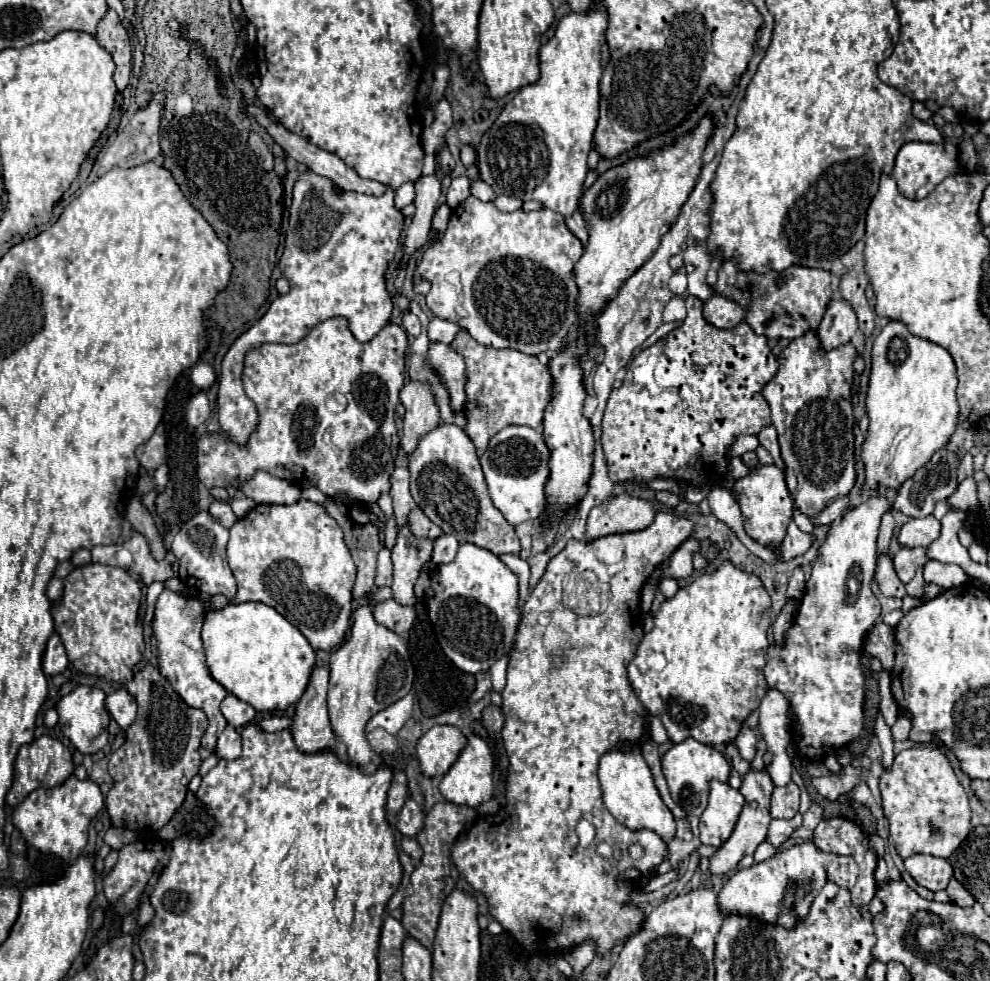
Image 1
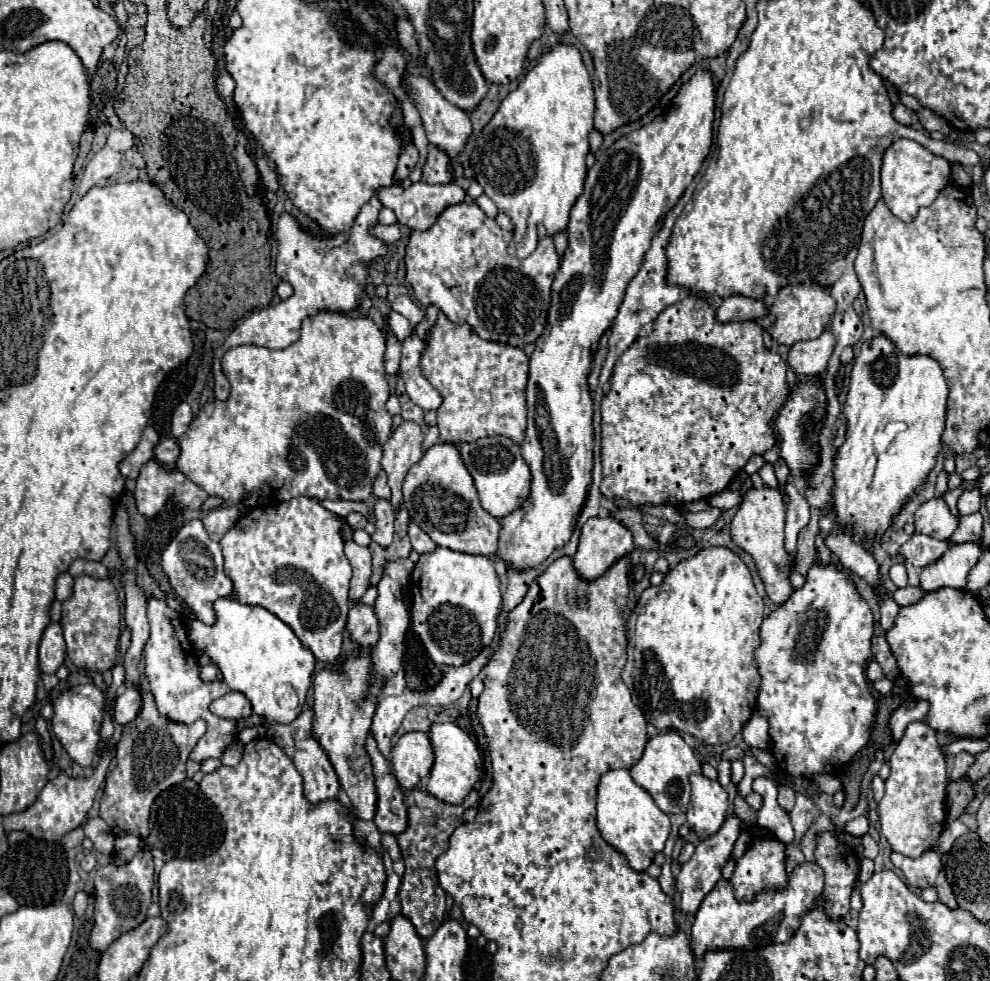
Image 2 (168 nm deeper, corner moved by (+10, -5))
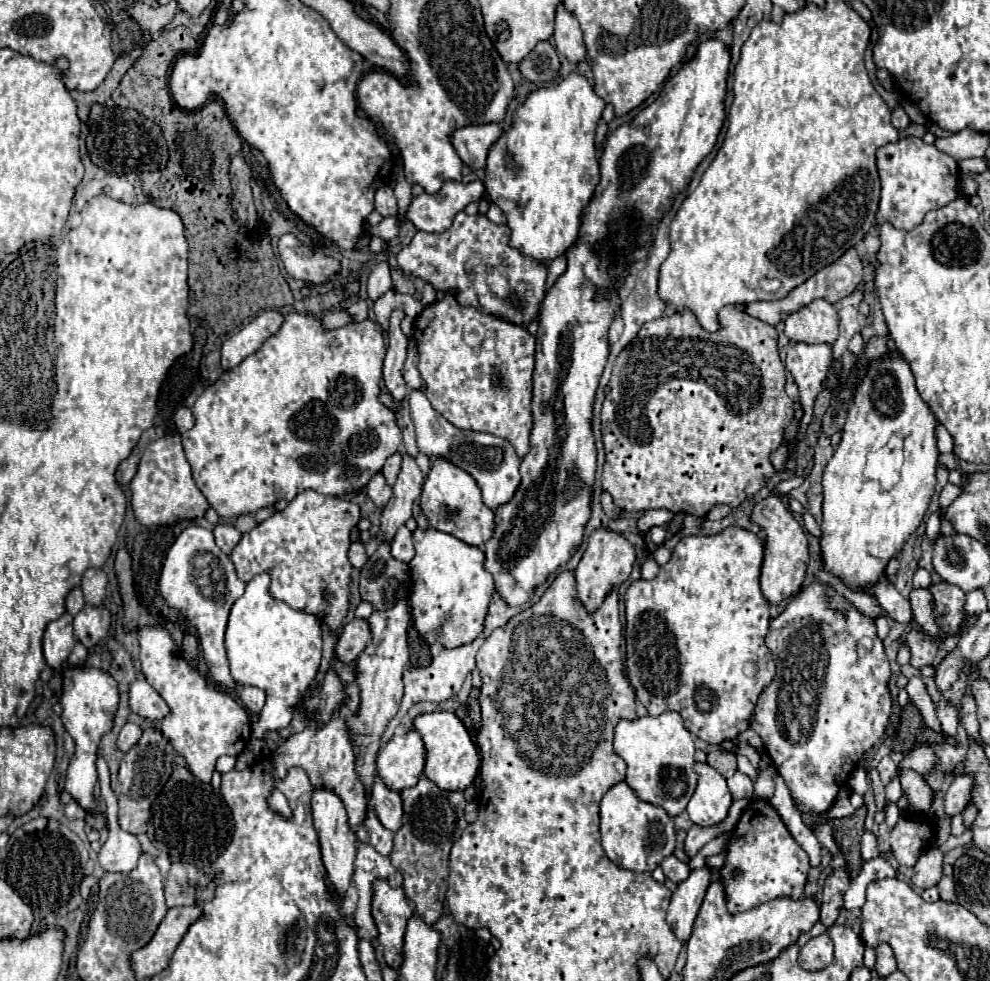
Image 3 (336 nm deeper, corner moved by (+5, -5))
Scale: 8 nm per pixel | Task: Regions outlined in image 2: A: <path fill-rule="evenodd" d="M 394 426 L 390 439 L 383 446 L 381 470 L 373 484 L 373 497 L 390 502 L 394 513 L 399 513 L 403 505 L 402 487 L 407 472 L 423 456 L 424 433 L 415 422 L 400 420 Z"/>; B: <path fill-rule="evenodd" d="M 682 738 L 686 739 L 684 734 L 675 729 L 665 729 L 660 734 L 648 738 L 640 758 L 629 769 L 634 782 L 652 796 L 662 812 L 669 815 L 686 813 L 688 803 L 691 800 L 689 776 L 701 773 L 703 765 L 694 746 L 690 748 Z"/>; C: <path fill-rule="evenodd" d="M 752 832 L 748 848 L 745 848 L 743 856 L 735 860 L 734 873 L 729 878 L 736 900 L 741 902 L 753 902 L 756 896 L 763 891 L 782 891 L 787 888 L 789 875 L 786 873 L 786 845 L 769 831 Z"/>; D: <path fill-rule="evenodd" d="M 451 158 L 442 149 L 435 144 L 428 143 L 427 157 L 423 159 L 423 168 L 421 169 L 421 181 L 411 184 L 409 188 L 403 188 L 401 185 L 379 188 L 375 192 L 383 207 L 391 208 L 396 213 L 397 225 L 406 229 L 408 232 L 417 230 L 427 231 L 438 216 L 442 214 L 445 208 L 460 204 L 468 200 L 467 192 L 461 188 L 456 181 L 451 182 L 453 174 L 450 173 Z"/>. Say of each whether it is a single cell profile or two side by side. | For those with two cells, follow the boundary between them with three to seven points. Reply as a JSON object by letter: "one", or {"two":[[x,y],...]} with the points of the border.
{"A":{"two":[[381,469],[386,475],[386,482],[390,491],[389,500]]},"B":"one","C":"one","D":{"two":[[420,181],[430,184],[450,182]]}}

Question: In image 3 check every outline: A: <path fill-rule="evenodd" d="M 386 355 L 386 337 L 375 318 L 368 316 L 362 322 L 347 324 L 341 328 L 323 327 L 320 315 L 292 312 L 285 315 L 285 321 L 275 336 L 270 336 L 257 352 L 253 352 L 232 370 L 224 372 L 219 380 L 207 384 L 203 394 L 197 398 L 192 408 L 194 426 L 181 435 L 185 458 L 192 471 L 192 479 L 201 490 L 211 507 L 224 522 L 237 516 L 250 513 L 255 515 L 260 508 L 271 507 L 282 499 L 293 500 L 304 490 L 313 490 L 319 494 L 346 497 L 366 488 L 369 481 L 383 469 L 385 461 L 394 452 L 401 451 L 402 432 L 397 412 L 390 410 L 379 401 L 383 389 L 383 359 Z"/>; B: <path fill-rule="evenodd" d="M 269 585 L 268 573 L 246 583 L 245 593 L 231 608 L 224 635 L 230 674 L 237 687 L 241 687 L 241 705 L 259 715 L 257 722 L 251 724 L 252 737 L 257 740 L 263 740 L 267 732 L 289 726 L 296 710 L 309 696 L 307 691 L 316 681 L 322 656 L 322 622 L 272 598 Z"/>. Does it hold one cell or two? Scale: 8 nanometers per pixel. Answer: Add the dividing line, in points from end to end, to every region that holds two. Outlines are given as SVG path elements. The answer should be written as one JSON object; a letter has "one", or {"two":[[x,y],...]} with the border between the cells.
{"A":"one","B":{"two":[[241,687],[253,685],[265,694],[264,703],[259,713]]}}

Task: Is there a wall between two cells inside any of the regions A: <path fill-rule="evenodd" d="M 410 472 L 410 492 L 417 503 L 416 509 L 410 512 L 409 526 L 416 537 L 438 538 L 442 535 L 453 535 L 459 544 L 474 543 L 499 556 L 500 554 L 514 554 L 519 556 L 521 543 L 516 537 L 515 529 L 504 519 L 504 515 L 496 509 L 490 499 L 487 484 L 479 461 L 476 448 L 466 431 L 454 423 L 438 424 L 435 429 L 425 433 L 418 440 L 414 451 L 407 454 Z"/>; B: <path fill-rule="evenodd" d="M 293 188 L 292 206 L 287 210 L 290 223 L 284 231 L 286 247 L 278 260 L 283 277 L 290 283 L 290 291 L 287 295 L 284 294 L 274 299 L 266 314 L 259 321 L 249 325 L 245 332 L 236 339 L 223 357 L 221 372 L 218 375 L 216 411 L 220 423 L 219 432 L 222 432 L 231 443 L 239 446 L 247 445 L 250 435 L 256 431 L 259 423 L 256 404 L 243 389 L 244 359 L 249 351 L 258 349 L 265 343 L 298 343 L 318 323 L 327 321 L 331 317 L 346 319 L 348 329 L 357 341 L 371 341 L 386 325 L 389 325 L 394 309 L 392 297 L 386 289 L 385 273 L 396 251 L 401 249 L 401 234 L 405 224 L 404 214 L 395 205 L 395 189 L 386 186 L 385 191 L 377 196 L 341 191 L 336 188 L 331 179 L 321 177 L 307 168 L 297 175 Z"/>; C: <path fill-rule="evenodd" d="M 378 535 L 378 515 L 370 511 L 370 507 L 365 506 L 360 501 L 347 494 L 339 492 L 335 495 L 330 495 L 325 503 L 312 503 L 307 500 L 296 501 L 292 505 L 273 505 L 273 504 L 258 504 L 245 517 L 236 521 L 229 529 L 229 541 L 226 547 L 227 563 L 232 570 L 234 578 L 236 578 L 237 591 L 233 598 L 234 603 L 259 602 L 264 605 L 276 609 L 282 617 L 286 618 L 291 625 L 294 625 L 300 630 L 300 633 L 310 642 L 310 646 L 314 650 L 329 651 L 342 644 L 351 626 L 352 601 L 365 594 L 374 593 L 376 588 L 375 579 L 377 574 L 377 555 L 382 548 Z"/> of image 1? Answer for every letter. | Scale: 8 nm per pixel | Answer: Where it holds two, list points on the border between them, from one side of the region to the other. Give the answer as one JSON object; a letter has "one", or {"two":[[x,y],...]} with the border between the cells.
{"A":{"two":[[417,507],[437,524],[444,534]]},"B":"one","C":{"two":[[320,506],[339,527],[343,542],[354,563],[354,580],[350,586],[353,598]]}}

